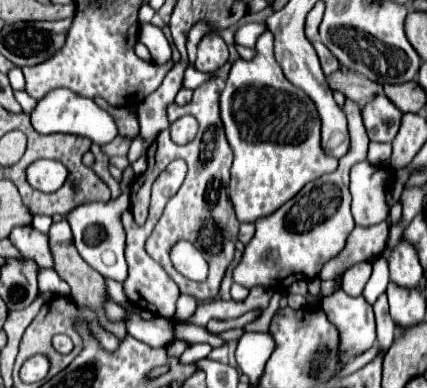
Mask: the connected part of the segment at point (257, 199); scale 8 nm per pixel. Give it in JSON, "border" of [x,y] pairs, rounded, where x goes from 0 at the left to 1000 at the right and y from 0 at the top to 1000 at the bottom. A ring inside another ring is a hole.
{"border":[[[623,75],[600,111],[604,142],[590,157],[557,152],[548,157],[539,193],[529,204],[529,224],[515,240],[515,307],[525,317],[529,358],[548,394],[543,420],[543,466],[539,466],[539,513],[553,539],[553,559],[562,575],[595,575],[609,559],[637,554],[651,534],[679,518],[717,472],[754,456],[759,446],[778,446],[792,430],[792,410],[759,399],[749,379],[749,307],[740,296],[740,276],[712,235],[689,224],[651,173],[637,142],[642,90]]]}

